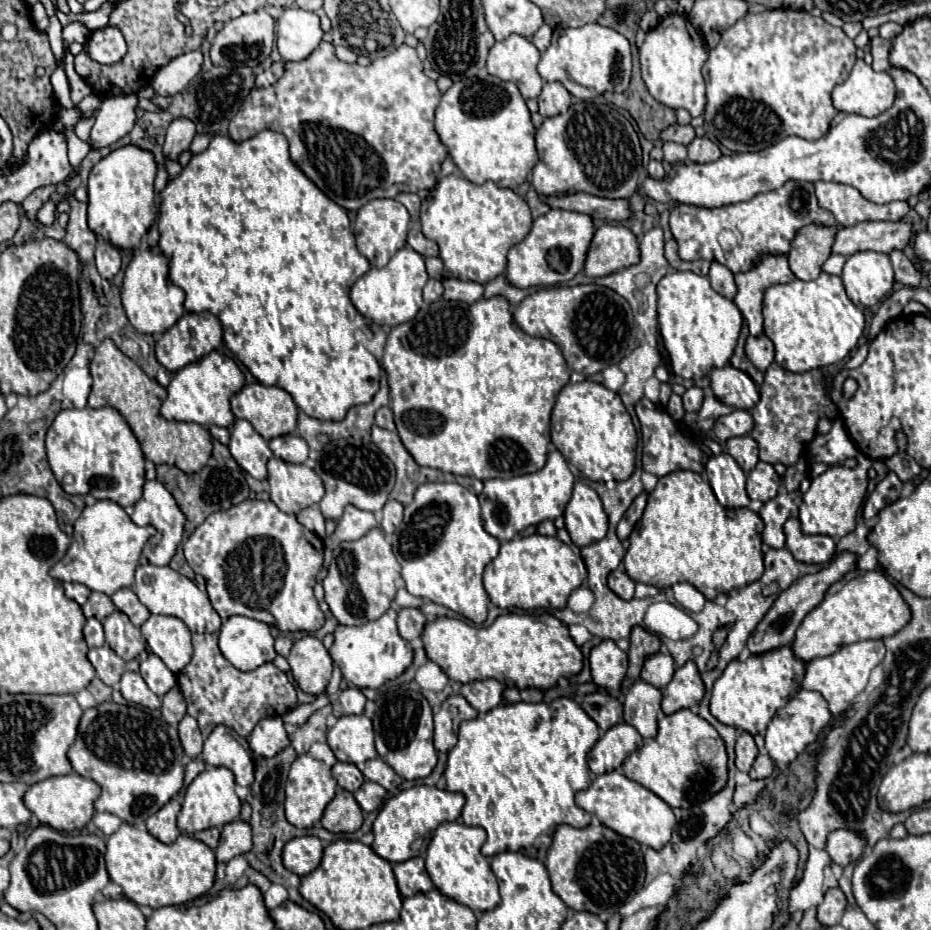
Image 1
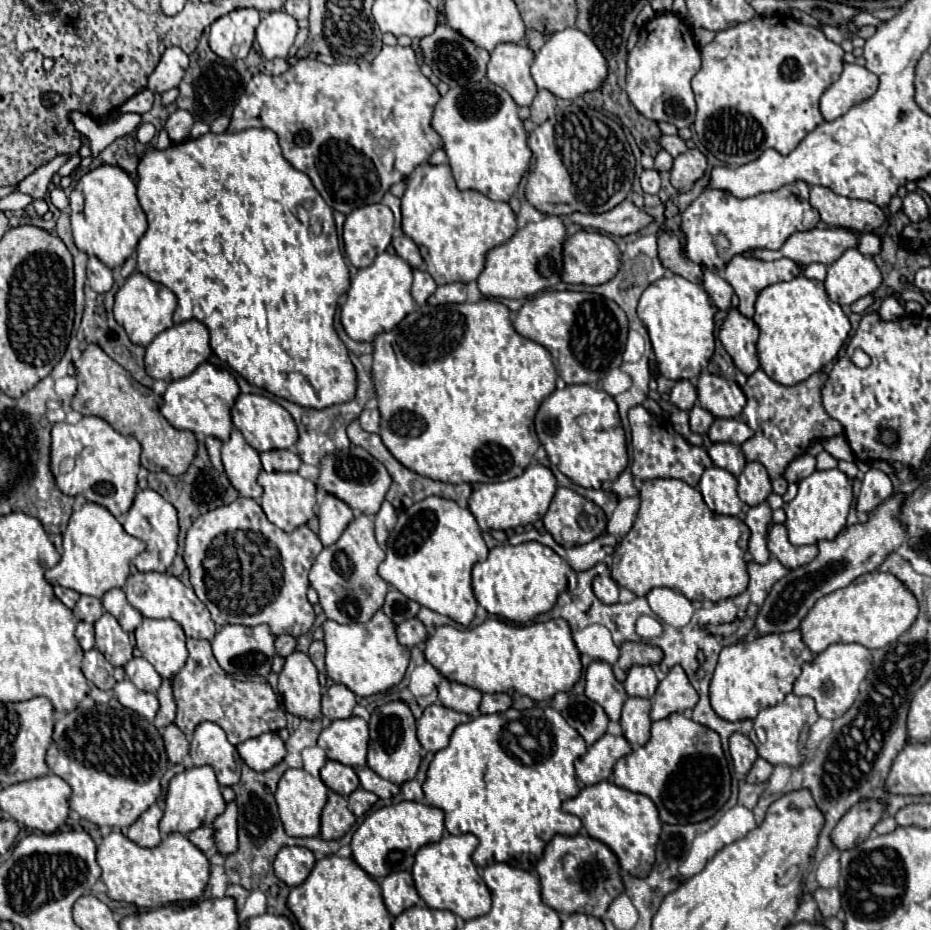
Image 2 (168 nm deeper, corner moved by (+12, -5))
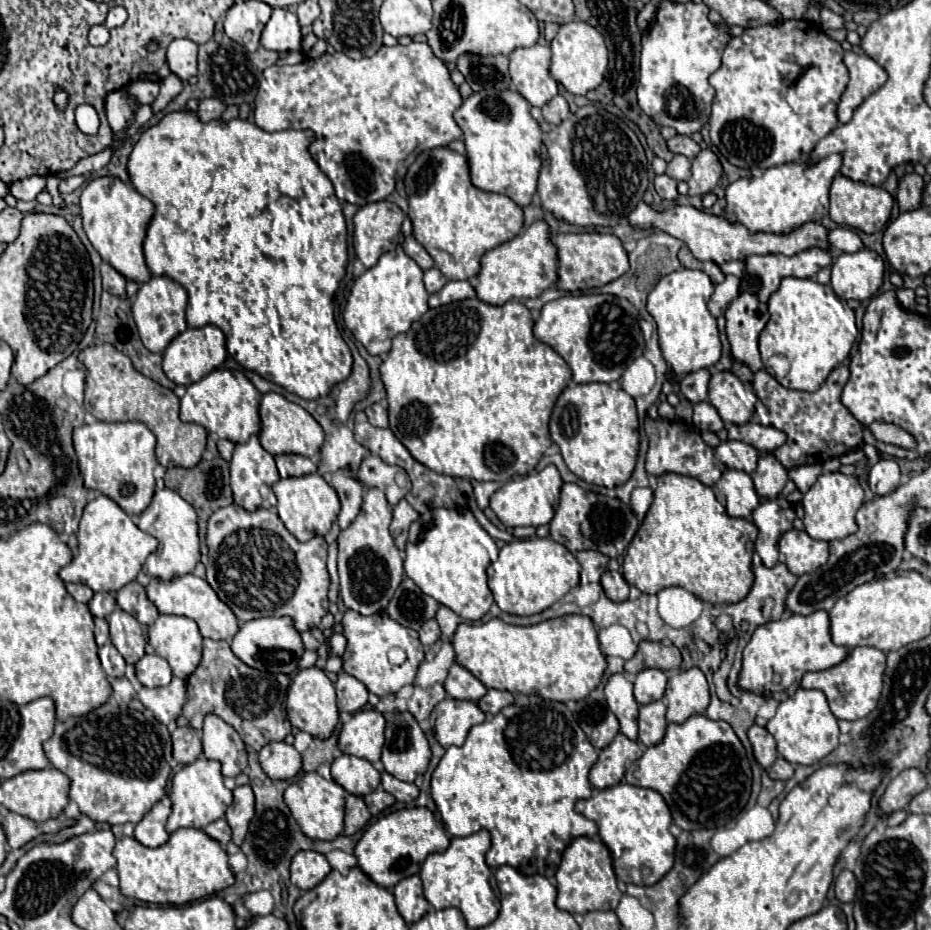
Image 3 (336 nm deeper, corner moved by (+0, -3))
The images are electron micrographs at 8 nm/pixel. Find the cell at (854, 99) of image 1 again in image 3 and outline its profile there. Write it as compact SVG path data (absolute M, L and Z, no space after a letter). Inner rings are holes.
M853 51L845 53L843 61L849 69L849 83L837 105L837 117L841 123L847 123L853 111L887 81L887 71L871 57L863 57Z

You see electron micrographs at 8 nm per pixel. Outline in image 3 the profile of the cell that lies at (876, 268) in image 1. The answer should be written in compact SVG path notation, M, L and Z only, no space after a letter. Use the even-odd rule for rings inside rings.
M861 249L857 253L841 253L837 257L831 271L831 287L841 299L865 301L879 291L883 277L883 259L871 249Z

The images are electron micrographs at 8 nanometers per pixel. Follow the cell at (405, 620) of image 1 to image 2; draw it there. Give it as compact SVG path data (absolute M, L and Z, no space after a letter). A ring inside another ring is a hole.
M413 617L411 621L405 621L403 625L397 625L397 637L399 637L401 645L411 649L411 647L417 647L419 643L425 643L427 629L417 617Z

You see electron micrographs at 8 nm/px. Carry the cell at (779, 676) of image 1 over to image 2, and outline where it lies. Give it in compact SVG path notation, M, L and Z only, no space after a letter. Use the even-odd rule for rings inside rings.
M799 629L787 633L769 633L763 637L741 639L735 645L723 647L719 663L711 681L711 707L727 721L755 719L765 707L777 705L785 699L779 679L797 679L803 663L813 661L813 653L803 643Z

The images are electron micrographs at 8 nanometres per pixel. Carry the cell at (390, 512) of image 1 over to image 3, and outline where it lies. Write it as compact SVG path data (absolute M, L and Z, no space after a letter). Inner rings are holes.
M401 499L395 507L393 507L393 519L391 519L391 535L395 539L395 545L399 549L405 549L407 543L407 529L409 525L419 517L419 513L405 501Z

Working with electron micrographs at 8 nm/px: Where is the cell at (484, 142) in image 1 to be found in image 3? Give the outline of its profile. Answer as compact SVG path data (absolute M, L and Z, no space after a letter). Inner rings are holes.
M477 91L455 111L455 123L463 131L471 183L477 189L503 193L519 207L531 203L541 169L541 129L529 113L529 103L517 91Z

